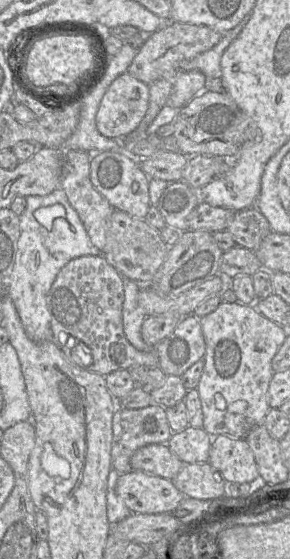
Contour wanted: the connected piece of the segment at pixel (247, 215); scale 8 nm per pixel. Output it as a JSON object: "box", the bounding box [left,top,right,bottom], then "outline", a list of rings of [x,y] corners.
{"box":[226,206,272,250],"outline":[[[256,206],[236,212],[226,230],[233,236],[236,246],[250,250],[258,248],[261,241],[272,232],[268,220]]]}

